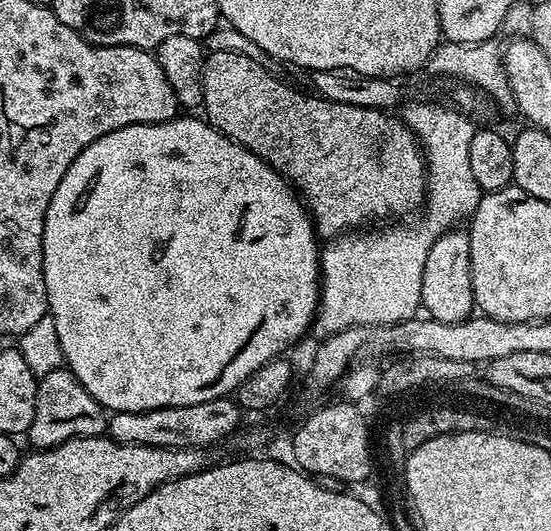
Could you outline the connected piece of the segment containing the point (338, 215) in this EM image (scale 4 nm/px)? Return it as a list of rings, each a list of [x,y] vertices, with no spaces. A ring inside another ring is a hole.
[[[213,51],[204,60],[204,76],[202,77],[202,93],[204,94],[204,106],[202,115],[211,126],[217,127],[223,135],[229,135],[238,145],[250,149],[257,159],[266,161],[280,175],[283,175],[293,188],[298,192],[303,204],[308,209],[308,214],[312,216],[312,226],[316,228],[316,234],[321,240],[331,241],[338,235],[355,232],[365,225],[372,225],[375,219],[388,221],[393,217],[408,217],[411,211],[419,212],[426,198],[426,192],[430,186],[430,167],[424,162],[424,152],[421,140],[416,138],[415,133],[407,127],[403,118],[394,116],[388,111],[379,111],[377,107],[359,107],[358,105],[342,105],[329,99],[322,99],[315,93],[307,90],[299,91],[296,87],[291,87],[288,83],[283,83],[276,75],[271,75],[263,67],[260,59],[246,57],[240,51]]]

